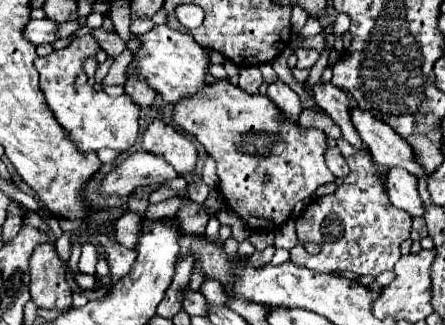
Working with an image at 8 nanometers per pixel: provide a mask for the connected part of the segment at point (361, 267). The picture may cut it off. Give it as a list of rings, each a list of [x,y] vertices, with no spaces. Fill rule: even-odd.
[[[344,138],[338,140],[338,148],[350,164],[350,174],[348,178],[344,178],[344,182],[334,194],[322,196],[312,202],[296,220],[298,244],[290,250],[290,262],[296,262],[296,266],[306,266],[322,274],[354,272],[378,276],[386,270],[392,270],[398,262],[400,244],[410,238],[412,218],[406,212],[390,206],[386,198],[382,178],[390,170],[378,166],[370,158],[368,150],[354,150],[354,146],[350,146],[350,142],[346,142]],[[304,242],[320,244],[322,252],[310,256],[302,246]]]

